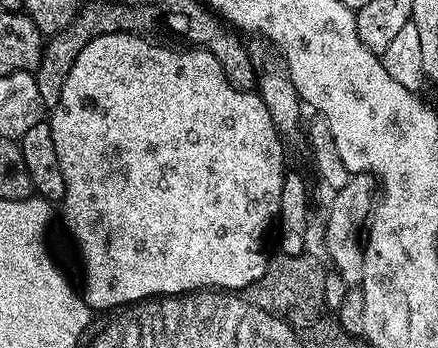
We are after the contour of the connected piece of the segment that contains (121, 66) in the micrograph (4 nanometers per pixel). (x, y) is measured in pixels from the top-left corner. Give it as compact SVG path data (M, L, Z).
M112 32L91 38L91 42L79 50L79 58L75 58L67 82L63 82L63 94L59 94L59 102L47 116L65 183L65 196L59 201L59 216L65 219L65 228L81 255L81 272L85 275L83 295L85 303L93 310L116 310L150 298L179 296L198 290L245 290L263 278L270 262L270 257L265 256L265 235L268 232L270 235L279 217L279 194L283 194L287 165L285 148L281 145L283 137L275 122L271 122L267 106L256 91L244 92L231 86L219 62L200 46L185 46L180 52L149 40L152 39L135 32Z

